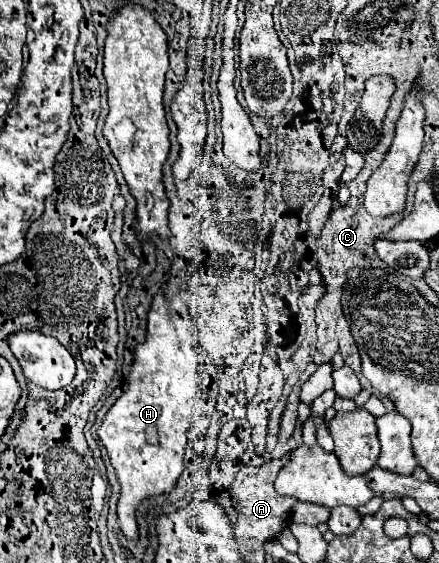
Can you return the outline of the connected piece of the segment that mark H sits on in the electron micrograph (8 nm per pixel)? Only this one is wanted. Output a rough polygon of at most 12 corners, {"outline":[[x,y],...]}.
{"outline":[[165,293],[127,389],[97,431],[121,483],[117,525],[173,491],[201,397],[197,337]]}

